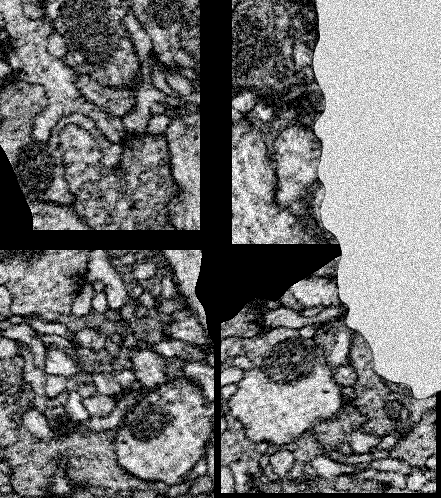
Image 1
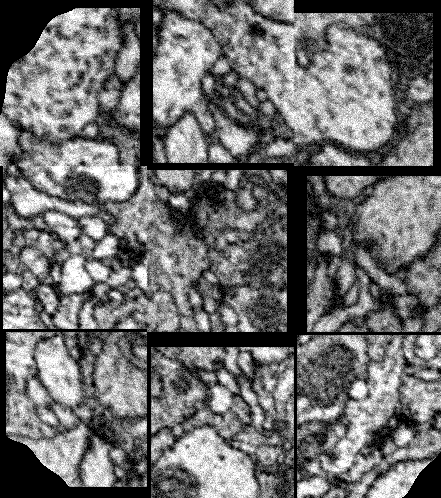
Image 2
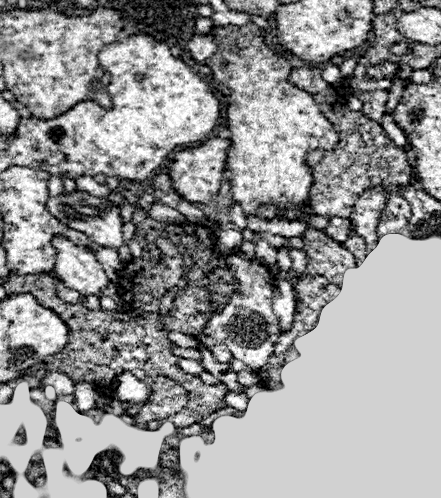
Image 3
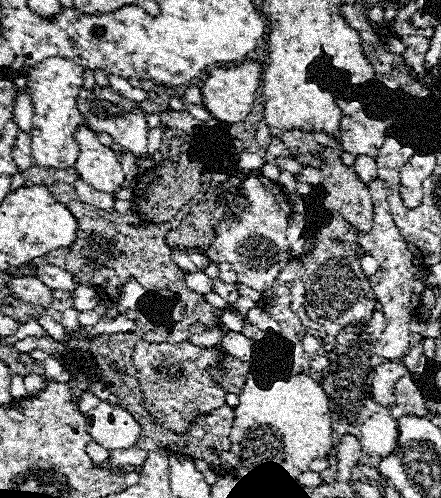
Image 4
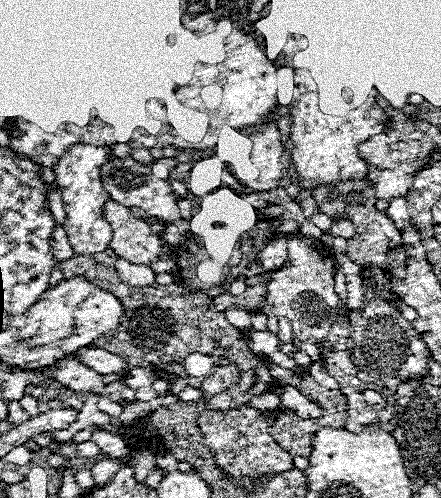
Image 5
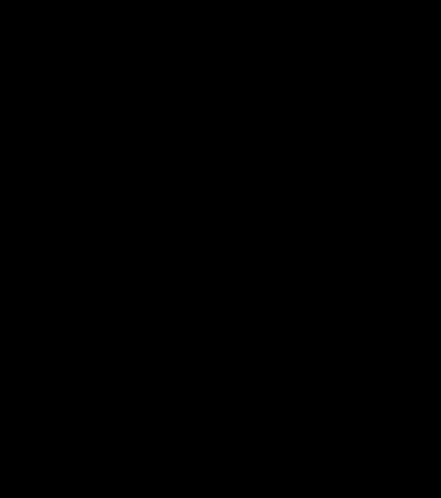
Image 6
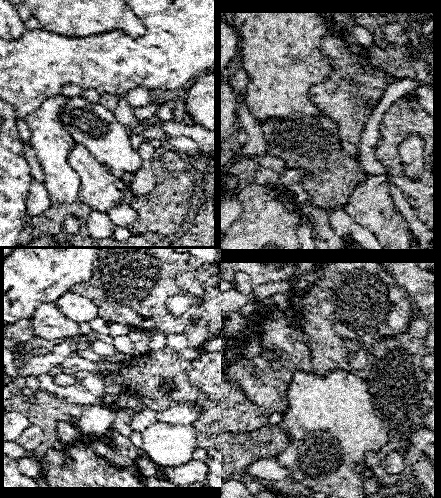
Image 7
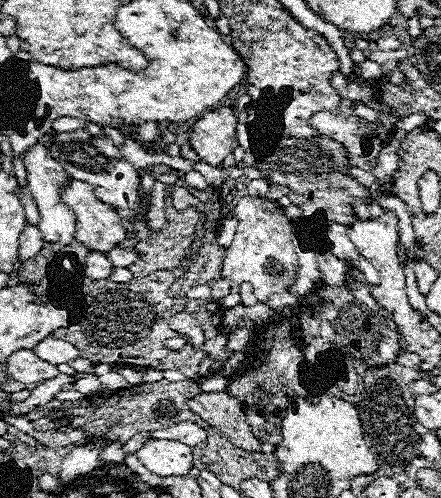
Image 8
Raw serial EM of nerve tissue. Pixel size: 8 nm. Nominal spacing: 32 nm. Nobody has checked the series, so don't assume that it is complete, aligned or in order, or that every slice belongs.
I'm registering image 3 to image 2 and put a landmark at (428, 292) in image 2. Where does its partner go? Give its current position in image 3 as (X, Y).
(342, 207)

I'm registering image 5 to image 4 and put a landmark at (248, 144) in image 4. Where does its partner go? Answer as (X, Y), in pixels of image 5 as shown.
(285, 209)

